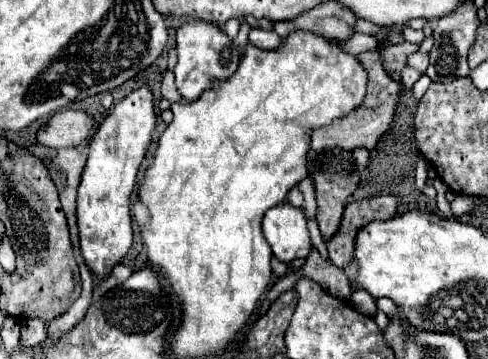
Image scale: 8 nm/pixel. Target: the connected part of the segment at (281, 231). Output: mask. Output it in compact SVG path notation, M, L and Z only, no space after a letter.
M277 204L263 218L263 234L277 260L289 264L295 258L307 258L311 238L307 218L301 208L291 204Z

